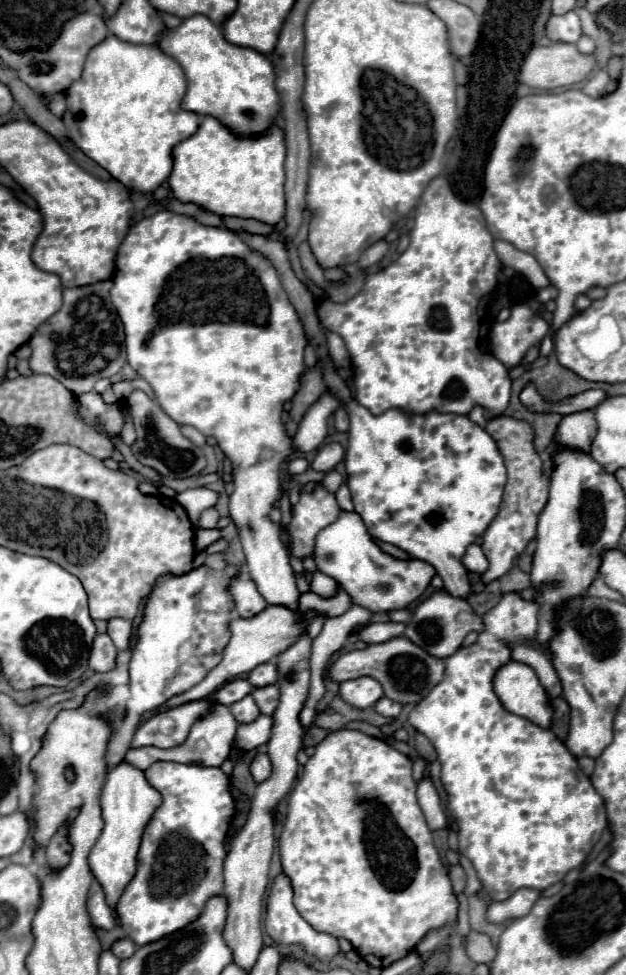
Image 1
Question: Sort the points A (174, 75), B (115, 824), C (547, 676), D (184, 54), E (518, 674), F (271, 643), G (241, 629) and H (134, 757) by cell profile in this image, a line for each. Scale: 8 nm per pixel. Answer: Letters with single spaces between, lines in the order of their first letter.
A
B
C
D
E
F G
H

